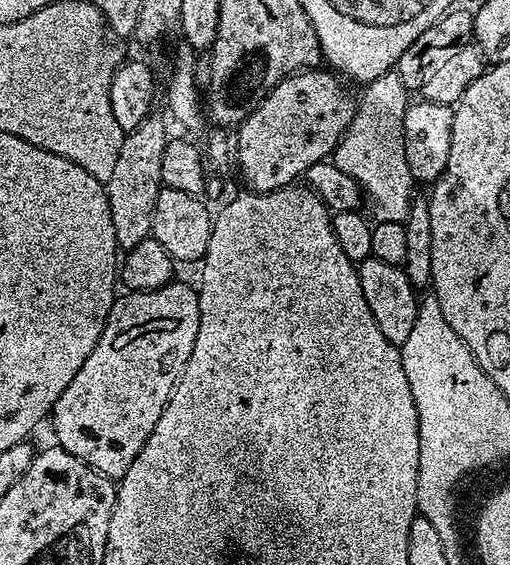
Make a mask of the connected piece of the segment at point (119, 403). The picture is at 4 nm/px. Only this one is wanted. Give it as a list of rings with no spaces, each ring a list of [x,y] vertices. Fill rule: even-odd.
[[[171,281],[155,291],[131,291],[115,298],[108,313],[108,321],[96,349],[88,353],[88,361],[80,365],[80,373],[72,377],[72,385],[60,393],[52,412],[57,446],[72,457],[84,461],[106,479],[120,481],[128,473],[128,465],[136,461],[136,453],[144,449],[144,441],[156,429],[160,413],[168,405],[170,395],[178,384],[188,357],[192,357],[192,345],[196,345],[196,333],[202,329],[198,292],[186,283]]]

